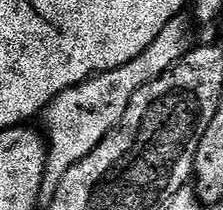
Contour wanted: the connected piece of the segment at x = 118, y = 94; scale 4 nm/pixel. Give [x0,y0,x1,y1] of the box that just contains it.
[42,17,193,193]

